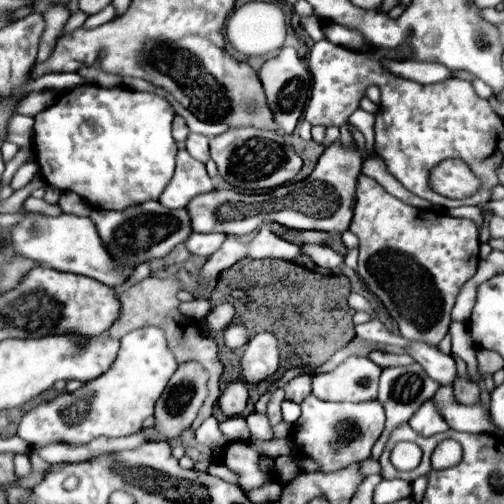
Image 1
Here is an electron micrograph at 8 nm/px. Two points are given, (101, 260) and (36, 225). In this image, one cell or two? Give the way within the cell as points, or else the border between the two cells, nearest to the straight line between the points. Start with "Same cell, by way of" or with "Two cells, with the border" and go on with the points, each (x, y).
Same cell, by way of (67, 251)

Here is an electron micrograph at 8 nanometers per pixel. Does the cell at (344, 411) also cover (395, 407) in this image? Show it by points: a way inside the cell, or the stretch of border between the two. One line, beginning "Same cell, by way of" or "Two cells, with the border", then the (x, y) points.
Two cells, with the border (377, 399), (378, 402), (382, 404), (385, 410), (384, 430)

